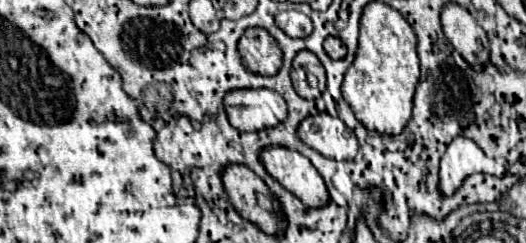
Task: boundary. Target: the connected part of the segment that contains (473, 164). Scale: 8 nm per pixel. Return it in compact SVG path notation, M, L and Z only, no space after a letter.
M458 136L450 142L440 160L440 192L452 196L470 174L496 174L496 168L496 160L488 158L474 140Z

